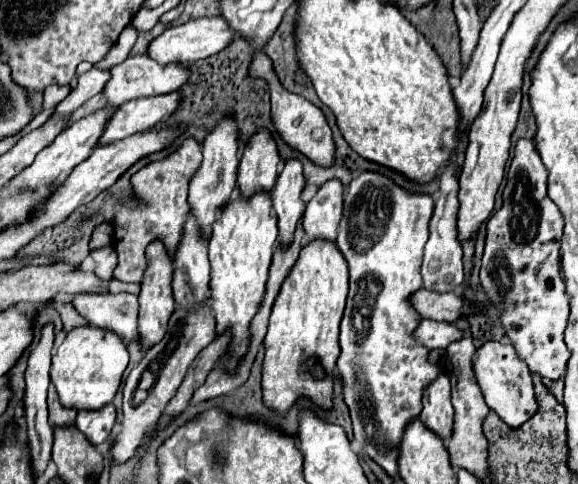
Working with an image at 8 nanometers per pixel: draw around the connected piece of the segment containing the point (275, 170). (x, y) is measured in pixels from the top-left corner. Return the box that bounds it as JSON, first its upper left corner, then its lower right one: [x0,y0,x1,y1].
[237,129,279,195]

